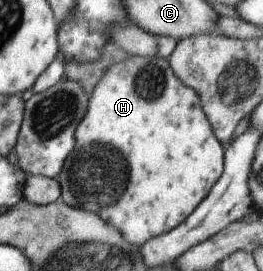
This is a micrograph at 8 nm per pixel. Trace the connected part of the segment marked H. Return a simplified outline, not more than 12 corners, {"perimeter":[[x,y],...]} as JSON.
{"perimeter":[[168,58],[103,73],[61,199],[142,246],[221,177]]}

